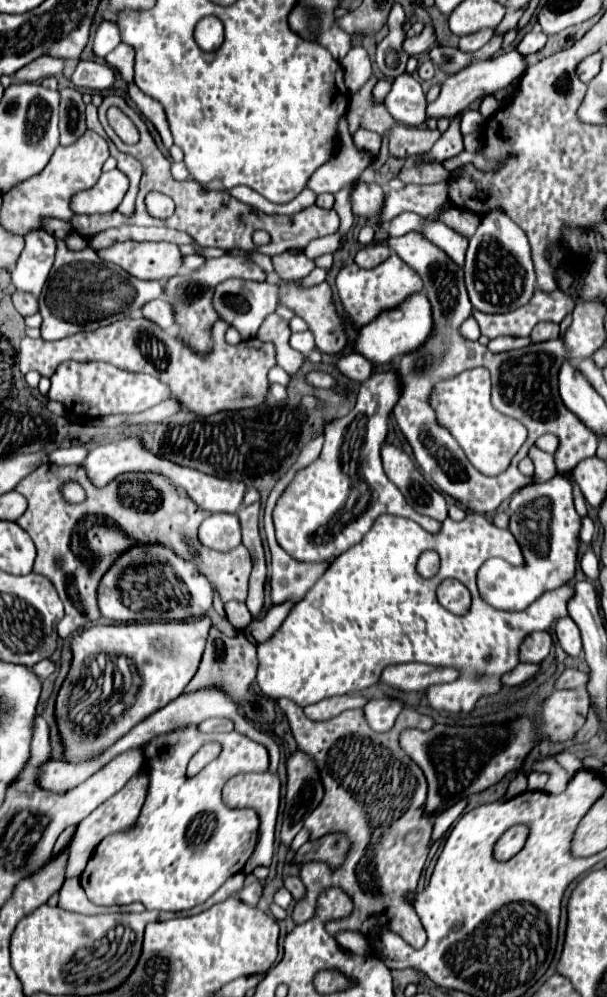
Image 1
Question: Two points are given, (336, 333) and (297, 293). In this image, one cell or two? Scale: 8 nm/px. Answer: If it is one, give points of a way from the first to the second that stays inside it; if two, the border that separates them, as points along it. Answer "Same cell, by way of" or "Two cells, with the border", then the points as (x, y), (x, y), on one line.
Same cell, by way of (317, 317)

